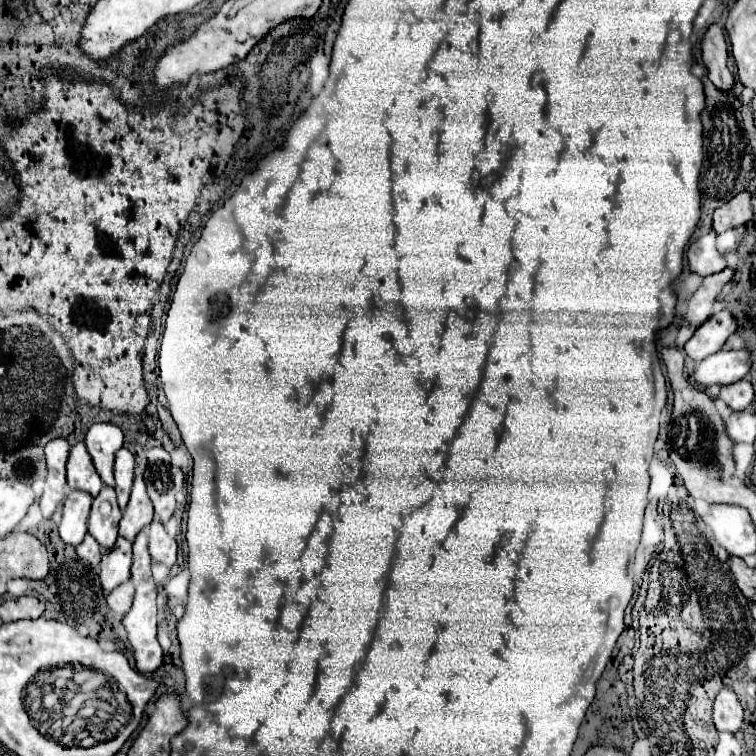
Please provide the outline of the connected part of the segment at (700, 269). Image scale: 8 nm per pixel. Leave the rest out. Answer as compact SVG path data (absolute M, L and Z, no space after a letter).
M709 232L689 246L687 264L689 264L691 272L709 276L709 274L715 274L715 272L727 268L727 258L717 250L715 238L717 238L717 234Z

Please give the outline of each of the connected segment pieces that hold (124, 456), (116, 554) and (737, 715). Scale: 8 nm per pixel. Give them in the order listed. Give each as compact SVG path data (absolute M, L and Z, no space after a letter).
M119 448L115 454L115 490L117 490L117 500L121 510L127 506L129 492L133 486L133 468L135 468L135 458L127 448Z
M123 536L117 538L115 546L105 550L101 558L101 586L105 594L113 590L115 586L129 580L129 568L131 568L131 542Z
M723 688L713 704L713 722L721 732L737 732L743 728L743 708L733 690Z

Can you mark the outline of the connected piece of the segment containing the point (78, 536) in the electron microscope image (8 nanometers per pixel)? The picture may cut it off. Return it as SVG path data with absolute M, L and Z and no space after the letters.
M69 490L65 498L63 518L59 522L59 536L65 544L79 546L87 534L87 516L91 510L93 496L83 490Z

